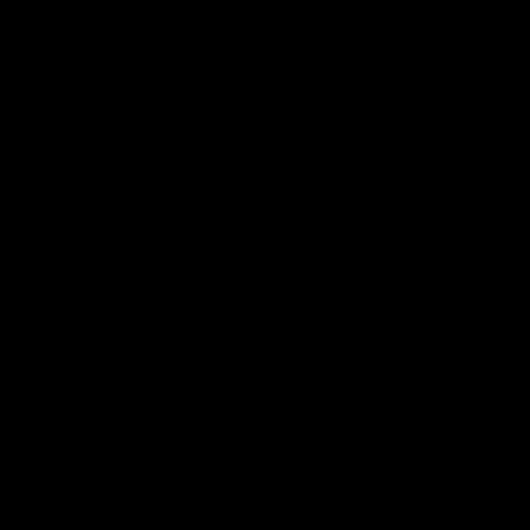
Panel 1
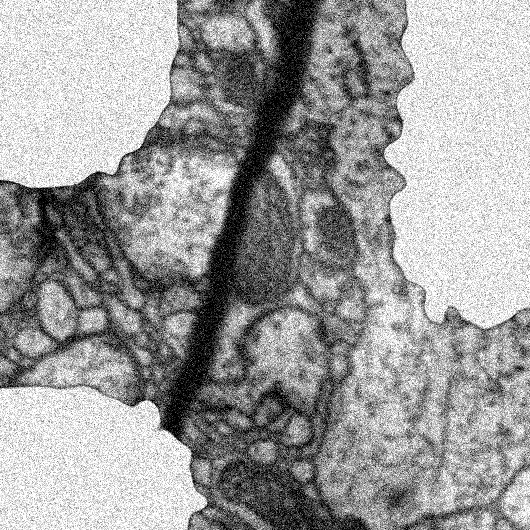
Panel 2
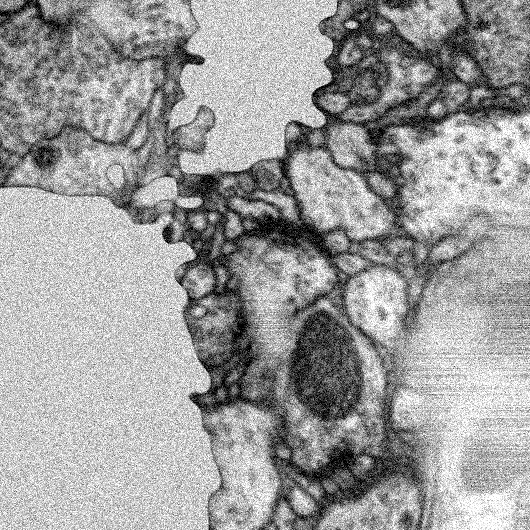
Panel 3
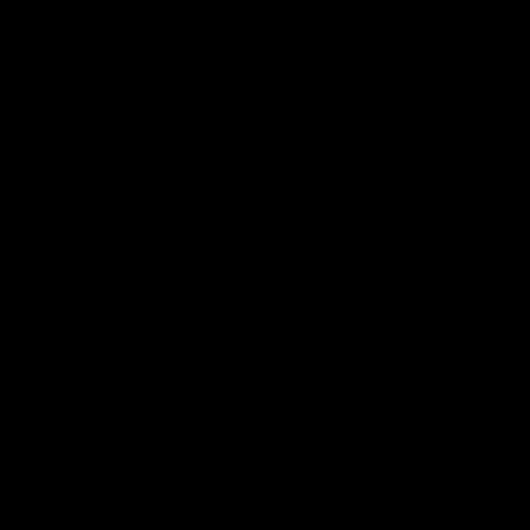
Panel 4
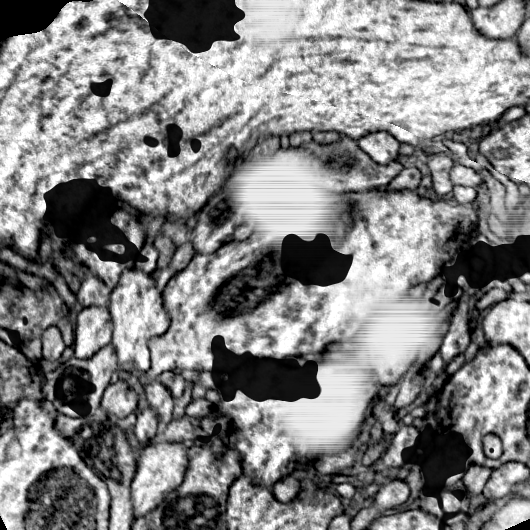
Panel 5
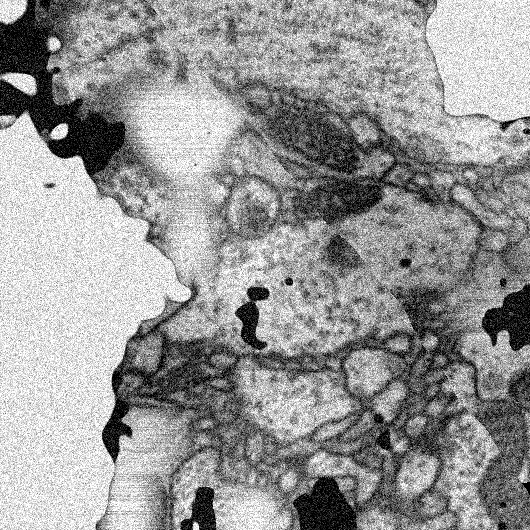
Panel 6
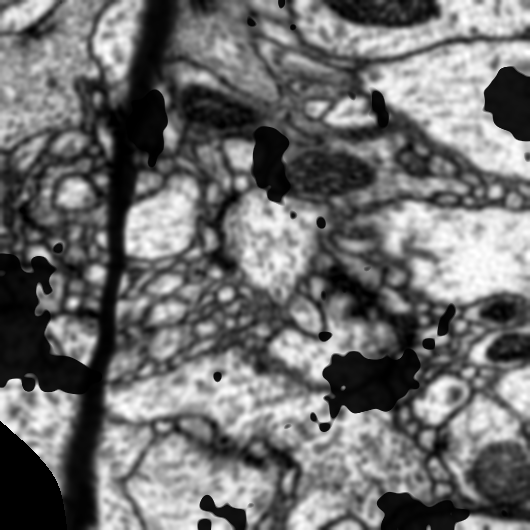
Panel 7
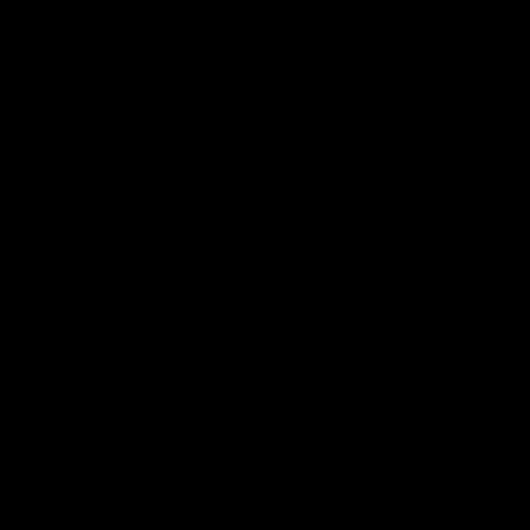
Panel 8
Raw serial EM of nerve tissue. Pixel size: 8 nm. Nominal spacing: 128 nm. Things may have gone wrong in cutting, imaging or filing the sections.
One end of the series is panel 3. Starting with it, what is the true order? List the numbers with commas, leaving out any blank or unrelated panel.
3, 7, 6, 5, 2

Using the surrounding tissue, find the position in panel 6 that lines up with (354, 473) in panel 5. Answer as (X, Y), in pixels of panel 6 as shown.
(296, 485)

